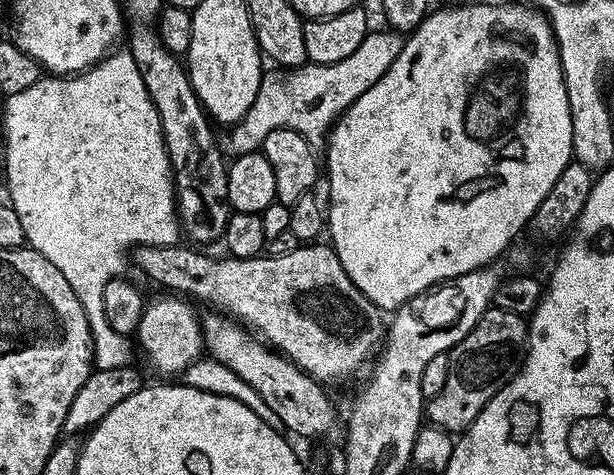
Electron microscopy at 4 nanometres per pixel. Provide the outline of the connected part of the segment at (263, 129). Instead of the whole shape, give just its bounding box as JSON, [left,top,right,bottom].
[228,30,403,154]

